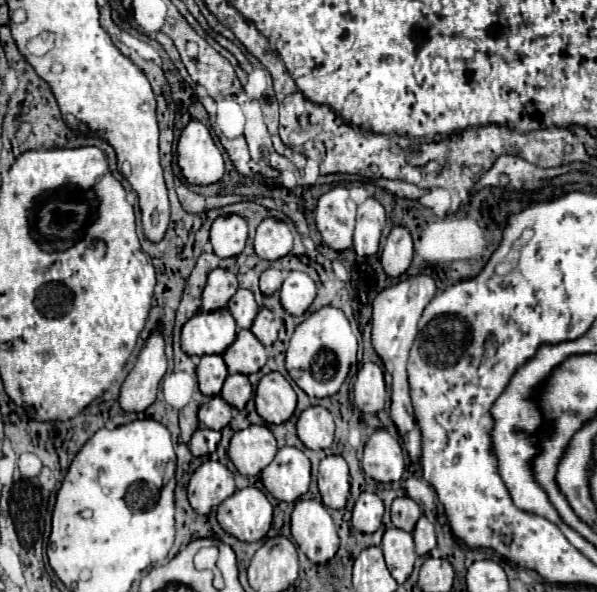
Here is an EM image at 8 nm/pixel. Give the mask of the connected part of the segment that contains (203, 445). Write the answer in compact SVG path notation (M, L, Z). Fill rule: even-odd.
M200 426L192 434L192 440L188 444L188 450L192 452L192 456L206 456L206 454L212 454L216 450L216 444L218 442L220 442L220 431L210 430L206 426Z

